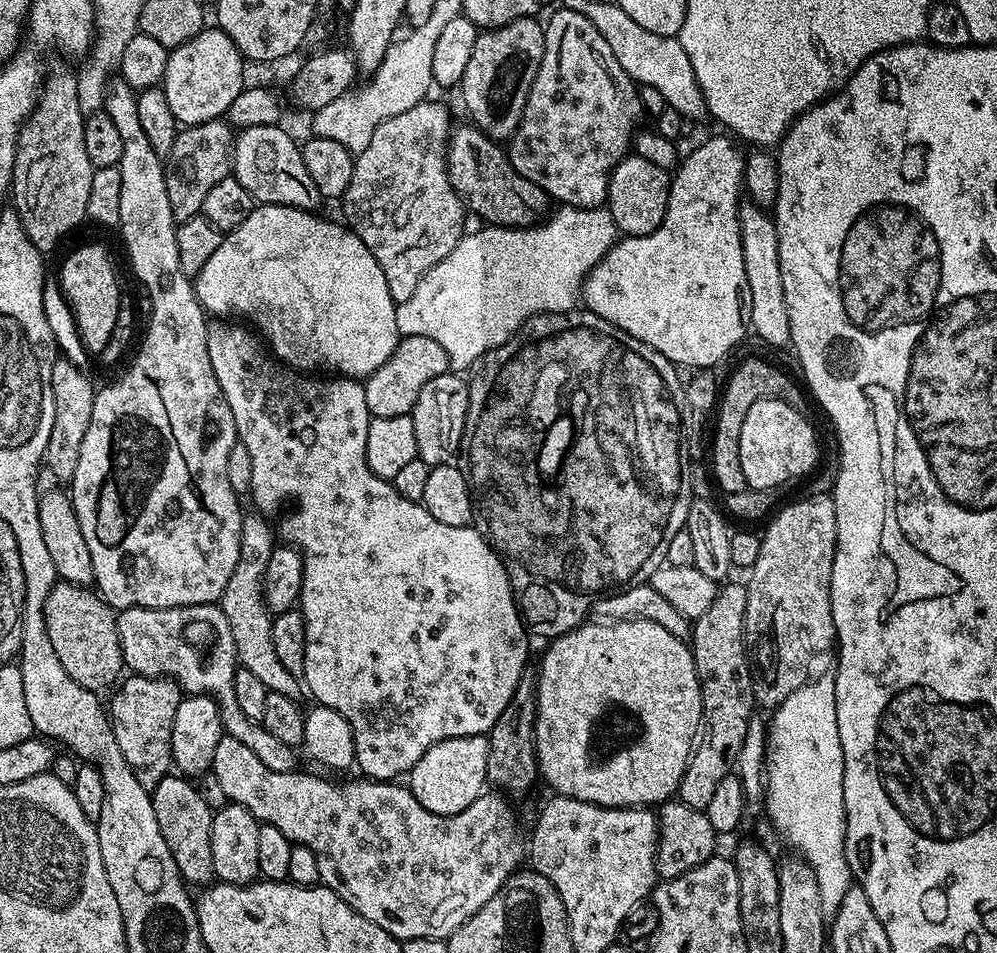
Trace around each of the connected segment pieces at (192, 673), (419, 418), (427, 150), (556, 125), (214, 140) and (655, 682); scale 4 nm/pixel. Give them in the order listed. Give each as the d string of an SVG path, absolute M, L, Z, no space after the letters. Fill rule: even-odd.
M199 604L181 608L125 608L117 615L116 625L129 673L137 676L162 676L180 685L185 693L212 697L220 711L222 729L227 735L238 738L238 742L247 746L270 770L297 771L297 749L286 746L286 742L280 741L275 734L270 734L270 730L262 727L260 721L246 718L246 714L242 714L242 709L238 707L238 697L234 695L234 674L238 667L234 634L230 634L230 622L226 622L226 614L222 614L220 607L216 604Z
M449 370L438 378L430 378L430 382L422 386L422 394L418 394L418 402L414 402L412 407L410 415L414 422L416 454L429 468L453 463L464 443L464 427L468 413L468 380L460 376L463 375Z
M429 98L418 106L410 106L410 110L406 110L403 114L394 114L394 118L386 118L386 122L382 122L382 126L378 126L378 130L374 130L369 144L366 145L366 150L362 150L355 157L354 174L350 178L350 186L344 191L342 197L345 216L343 219L346 221L347 227L356 232L358 238L362 238L362 242L366 242L366 250L370 250L370 254L374 254L374 258L378 258L378 266L382 266L382 274L386 274L386 286L390 286L390 298L396 305L406 302L410 298L410 294L414 294L414 290L418 290L418 282L422 282L426 270L438 266L438 262L442 262L442 258L446 258L446 254L450 254L450 250L454 250L454 246L458 246L461 236L466 232L466 228L463 228L464 216L466 217L464 201L454 190L448 177L448 137L452 134L454 121L452 121L451 114L448 113L447 106L435 104L434 100Z
M563 6L557 8L557 12L549 20L546 20L544 24L542 66L538 66L538 74L534 78L534 86L530 86L530 94L526 98L526 110L522 110L522 118L518 122L516 132L507 141L506 151L513 170L518 174L522 174L522 178L530 178L530 182L542 186L547 190L549 197L576 196L576 200L574 200L575 207L599 208L608 198L608 175L612 173L614 166L618 166L618 162L623 156L629 155L630 149L633 147L634 127L632 128L632 124L638 123L640 116L643 117L645 115L645 111L640 101L636 81L630 78L630 74L626 74L626 70L622 70L618 58L614 58L614 53L610 50L609 44L606 43L606 38L602 38L602 34L598 34L598 29L594 27L594 22L590 22L590 18L578 14L572 8Z
M227 119L211 120L201 124L189 124L181 127L176 133L176 141L166 158L164 177L166 178L166 194L170 194L170 210L174 210L176 221L188 220L191 216L201 215L206 194L210 194L210 186L222 182L232 171L232 145L234 129Z
M618 620L615 622L581 623L564 636L555 637L540 660L536 672L536 767L539 775L553 789L553 793L573 796L604 808L642 808L659 806L679 793L682 774L692 757L696 737L700 734L702 718L702 694L700 679L694 666L691 647L685 641L674 638L670 630L662 630L649 620Z

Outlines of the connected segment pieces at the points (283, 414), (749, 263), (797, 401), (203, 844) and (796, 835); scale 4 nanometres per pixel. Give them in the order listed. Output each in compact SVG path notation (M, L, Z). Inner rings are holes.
M224 318L209 323L206 346L210 354L210 366L214 366L214 374L218 378L218 386L222 386L222 394L230 406L230 414L234 414L239 443L244 444L246 450L250 450L250 499L264 514L273 514L272 512L278 511L283 504L293 504L292 512L281 518L280 528L278 524L278 536L285 545L300 551L304 563L298 601L298 610L304 615L306 626L306 666L302 684L307 695L309 692L317 705L336 710L352 727L356 751L355 767L361 768L364 771L361 773L367 779L392 782L400 778L400 775L403 777L411 773L418 758L422 758L422 754L426 754L430 746L450 738L483 736L488 733L494 722L498 722L502 710L506 710L506 702L514 698L514 690L529 667L528 640L530 641L522 613L517 608L516 598L512 594L508 571L504 569L495 548L481 533L480 537L475 532L475 527L446 526L438 522L434 514L424 509L421 501L402 498L402 494L398 494L390 480L378 478L378 474L370 470L366 462L366 434L370 417L364 385L359 379L332 374L324 378L328 380L319 380L316 377L319 375L305 374L295 368L289 368L287 364L265 351L261 337L251 327L240 322L229 322Z
M751 202L740 205L742 230L742 262L746 262L746 282L750 282L751 331L757 332L768 344L790 341L790 314L787 313L786 293L782 290L782 266L778 262L778 230L776 221L765 209Z
M744 360L733 370L732 377L725 384L723 381L714 409L716 429L712 432L712 476L721 488L721 493L737 492L748 487L746 474L742 474L742 458L738 458L738 438L742 438L742 422L746 419L750 406L754 406L754 402L759 400L785 400L793 406L803 405L806 392L797 384L768 360Z
M169 774L151 790L154 815L158 818L158 830L170 846L170 854L178 866L180 876L189 885L208 886L214 880L214 854L210 854L210 826L213 809L202 802L199 787L191 779L179 774Z
M835 675L809 679L794 694L790 694L781 704L775 705L776 712L770 718L767 729L766 759L766 816L784 835L784 840L792 848L801 852L803 863L816 873L820 887L820 897L825 913L835 913L846 897L848 888L854 884L850 866L846 862L844 843L846 842L846 818L842 782L844 781L844 755L842 738L838 738L838 710L834 702Z

